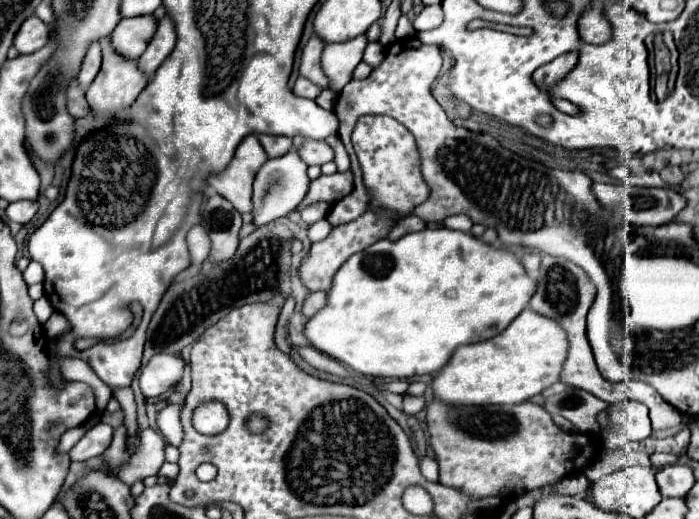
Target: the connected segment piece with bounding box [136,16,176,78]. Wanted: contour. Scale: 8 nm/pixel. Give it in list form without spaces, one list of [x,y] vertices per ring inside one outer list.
[[[164,16],[162,20],[158,20],[158,28],[148,44],[148,48],[144,50],[144,54],[136,60],[138,70],[146,76],[152,78],[154,72],[158,70],[158,66],[166,60],[166,56],[174,50],[174,42],[176,42],[176,32],[174,32],[174,24],[168,16]]]

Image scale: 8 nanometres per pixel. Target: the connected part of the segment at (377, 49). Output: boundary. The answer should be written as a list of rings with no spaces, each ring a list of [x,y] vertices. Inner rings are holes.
[[[370,42],[365,48],[362,60],[376,68],[384,60],[384,46],[378,42]]]

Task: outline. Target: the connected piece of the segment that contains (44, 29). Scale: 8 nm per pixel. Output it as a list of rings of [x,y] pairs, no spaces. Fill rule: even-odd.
[[[30,16],[30,18],[24,20],[20,30],[16,32],[14,48],[20,54],[32,54],[48,42],[48,36],[50,36],[48,24],[44,24],[38,16]]]

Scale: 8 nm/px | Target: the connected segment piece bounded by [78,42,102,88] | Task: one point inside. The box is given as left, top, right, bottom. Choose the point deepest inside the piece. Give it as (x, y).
(91, 65)

